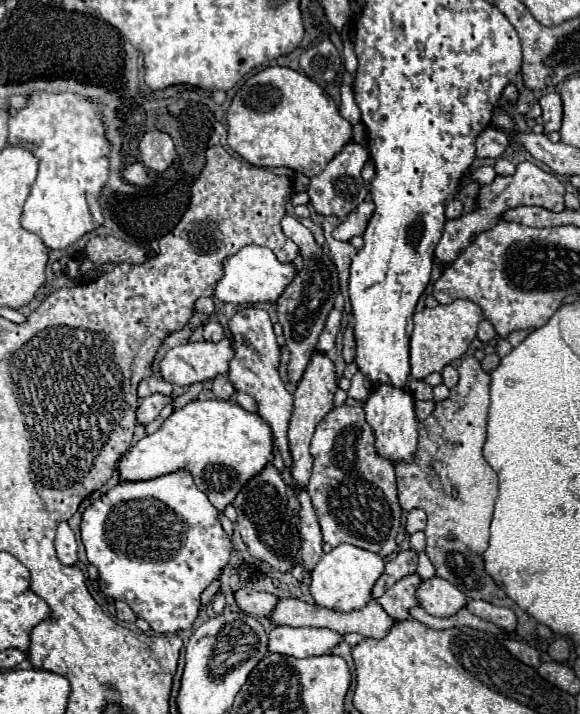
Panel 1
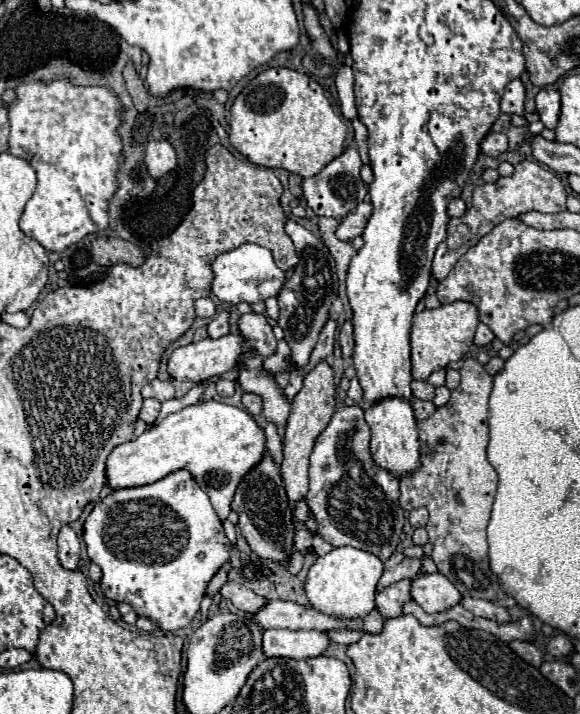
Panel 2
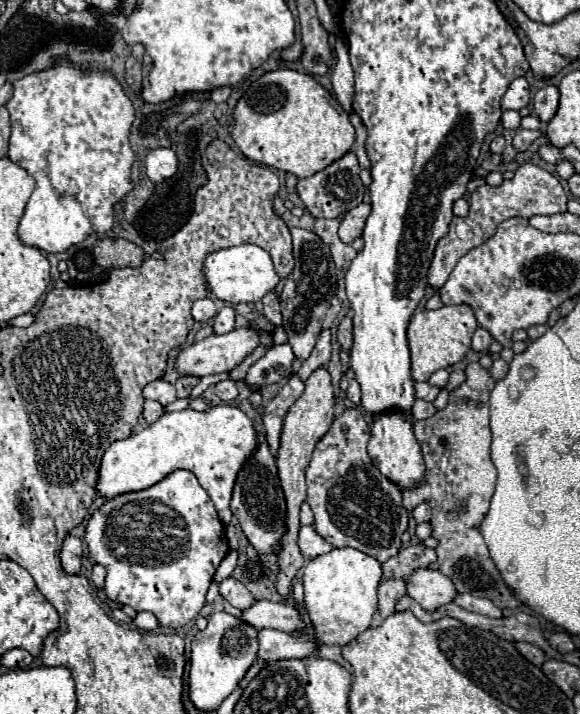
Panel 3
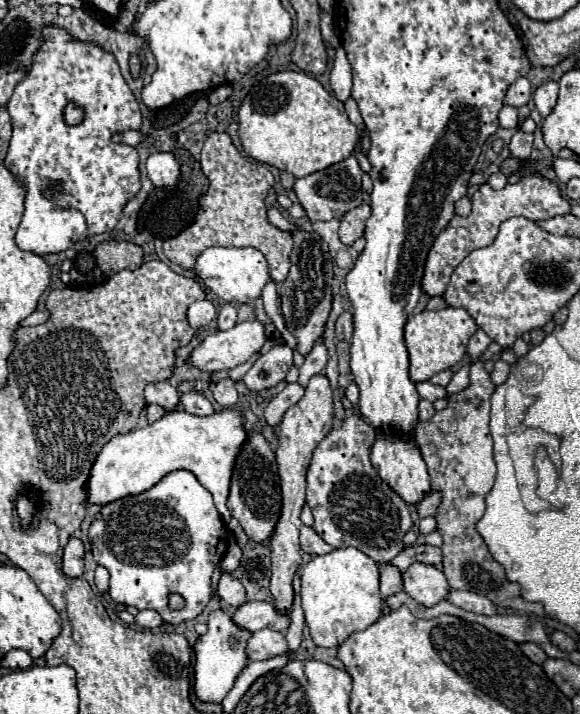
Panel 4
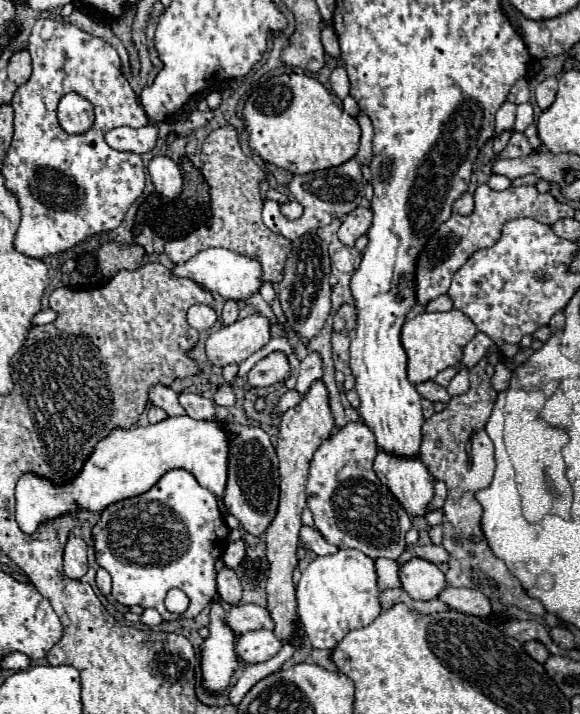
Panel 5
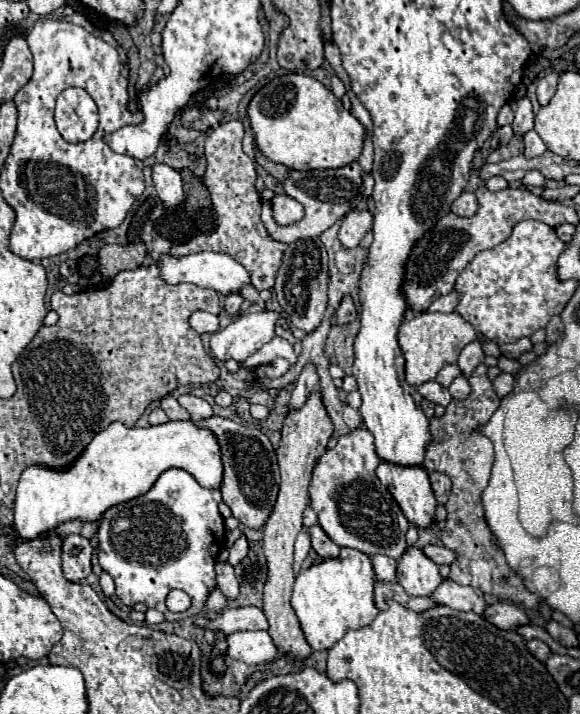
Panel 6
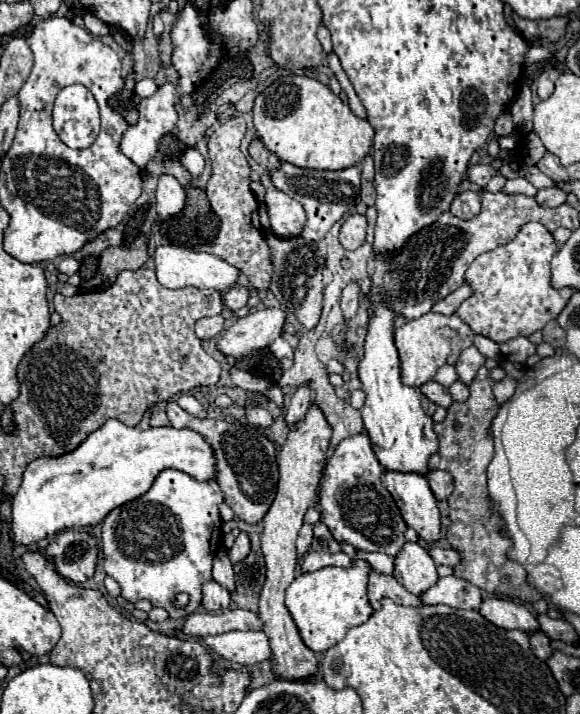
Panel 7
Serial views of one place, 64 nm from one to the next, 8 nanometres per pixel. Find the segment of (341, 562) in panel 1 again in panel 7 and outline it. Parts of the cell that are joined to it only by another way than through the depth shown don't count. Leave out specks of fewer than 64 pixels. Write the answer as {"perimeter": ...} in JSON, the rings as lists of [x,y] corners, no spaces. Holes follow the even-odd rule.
{"perimeter":[[[340,542],[340,546],[342,552],[354,558],[352,568],[346,570],[346,568],[328,566],[316,572],[300,574],[286,590],[286,608],[292,614],[292,620],[298,626],[304,644],[316,654],[322,654],[334,644],[338,644],[350,628],[364,624],[372,614],[372,608],[366,598],[366,580],[370,566],[362,560],[356,560],[354,546],[350,546],[348,542]]]}

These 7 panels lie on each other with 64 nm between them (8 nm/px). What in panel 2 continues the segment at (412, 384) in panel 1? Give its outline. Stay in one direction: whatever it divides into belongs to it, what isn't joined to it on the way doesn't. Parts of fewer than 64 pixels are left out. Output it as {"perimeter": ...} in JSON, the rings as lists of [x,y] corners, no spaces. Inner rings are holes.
{"perimeter":[[[412,380],[412,394],[420,400],[434,400],[434,386],[428,384],[428,382],[418,382],[418,380]]]}

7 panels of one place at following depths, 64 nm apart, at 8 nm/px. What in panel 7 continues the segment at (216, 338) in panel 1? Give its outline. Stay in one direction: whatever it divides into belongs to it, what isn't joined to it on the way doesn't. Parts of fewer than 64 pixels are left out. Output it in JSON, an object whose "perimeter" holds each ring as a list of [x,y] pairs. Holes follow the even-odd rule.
{"perimeter":[[[232,286],[226,294],[224,294],[224,304],[230,310],[238,310],[242,306],[246,306],[248,302],[248,288],[246,286]]]}

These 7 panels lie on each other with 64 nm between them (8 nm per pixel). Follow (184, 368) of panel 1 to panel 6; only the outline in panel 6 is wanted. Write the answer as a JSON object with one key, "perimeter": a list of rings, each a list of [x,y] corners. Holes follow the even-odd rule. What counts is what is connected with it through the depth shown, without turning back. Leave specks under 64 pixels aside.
{"perimeter":[[[262,310],[262,312],[256,312],[256,314],[242,314],[238,320],[234,320],[230,326],[226,326],[224,330],[218,330],[212,334],[210,338],[210,348],[212,348],[212,356],[216,360],[230,360],[234,358],[236,362],[244,362],[250,354],[258,352],[264,344],[268,344],[276,332],[276,324],[280,320],[280,314],[278,312],[272,312],[272,310]]]}

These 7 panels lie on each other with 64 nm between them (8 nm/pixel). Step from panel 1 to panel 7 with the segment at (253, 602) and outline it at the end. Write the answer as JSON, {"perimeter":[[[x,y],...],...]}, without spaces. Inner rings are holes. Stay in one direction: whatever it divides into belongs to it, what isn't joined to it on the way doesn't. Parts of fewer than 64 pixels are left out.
{"perimeter":[[[224,548],[218,550],[218,554],[214,556],[214,566],[212,566],[212,578],[226,590],[234,590],[234,570],[232,570],[232,562],[228,558],[228,552]]]}

